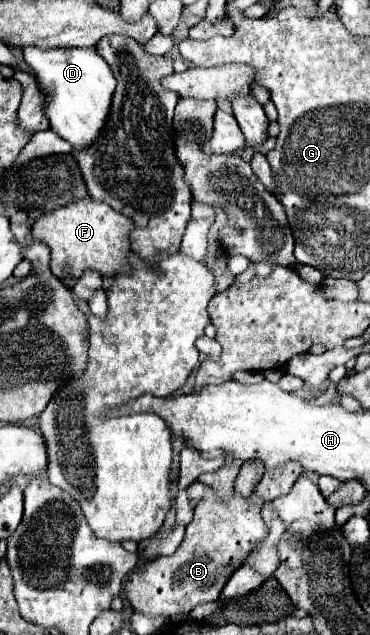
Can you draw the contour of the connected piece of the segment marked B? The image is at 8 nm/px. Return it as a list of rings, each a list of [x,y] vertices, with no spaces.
[[[206,489],[204,499],[194,509],[194,519],[186,525],[186,537],[170,557],[158,557],[148,561],[144,569],[130,575],[124,593],[136,613],[152,617],[186,615],[196,605],[216,601],[228,577],[250,555],[256,541],[264,539],[266,525],[260,509],[248,499],[232,493],[228,501],[222,501],[214,489]]]

